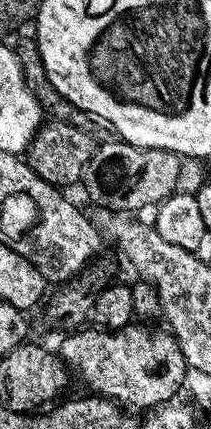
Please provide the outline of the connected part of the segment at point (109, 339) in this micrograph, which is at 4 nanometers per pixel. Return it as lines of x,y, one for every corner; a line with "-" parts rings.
131,325
129,327
124,327
120,331
107,331
105,329
89,329
90,331
82,331
86,329
78,329
75,335
70,335
66,340
62,343
62,348
60,348
60,354
62,357
62,362
66,364
67,368
71,372
74,371
78,375
86,375
86,383
91,387
93,394
95,396
101,397
103,399
110,399
112,402
117,403
119,407
125,409
130,413
139,413
138,411
146,411
149,412
151,409
157,409
163,405
169,404
171,402
170,399
174,394
181,392
183,390
183,383
185,381
186,375
186,358
182,356
182,350
180,349
180,345
178,344
177,339
174,338
173,334
167,333
165,330
162,331
154,331
150,335
151,329
146,325

